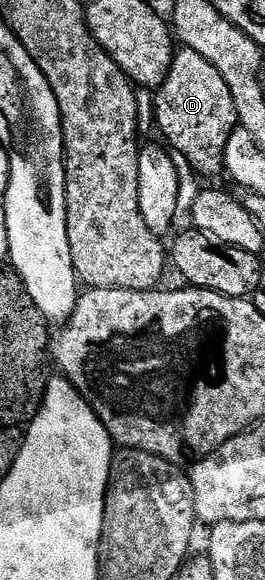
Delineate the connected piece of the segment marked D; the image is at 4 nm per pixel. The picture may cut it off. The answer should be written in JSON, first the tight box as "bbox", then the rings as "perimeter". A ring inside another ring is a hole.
{"bbox":[155,48,239,174],"perimeter":[[[181,48],[173,55],[173,62],[165,79],[155,90],[155,126],[161,134],[198,170],[201,174],[221,174],[225,168],[225,149],[231,132],[238,129],[239,123],[235,112],[235,100],[227,80],[219,76],[215,64],[205,62],[199,52]]]}

